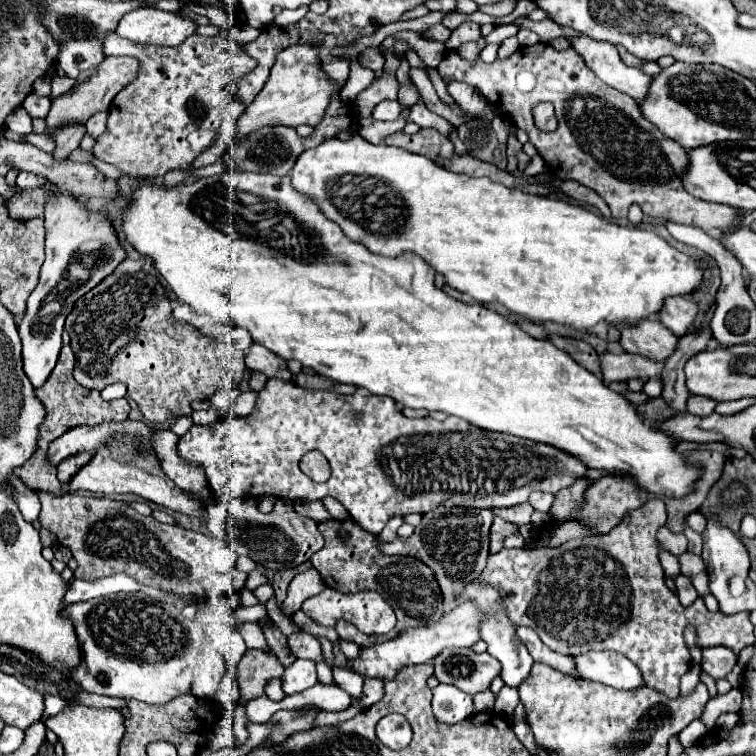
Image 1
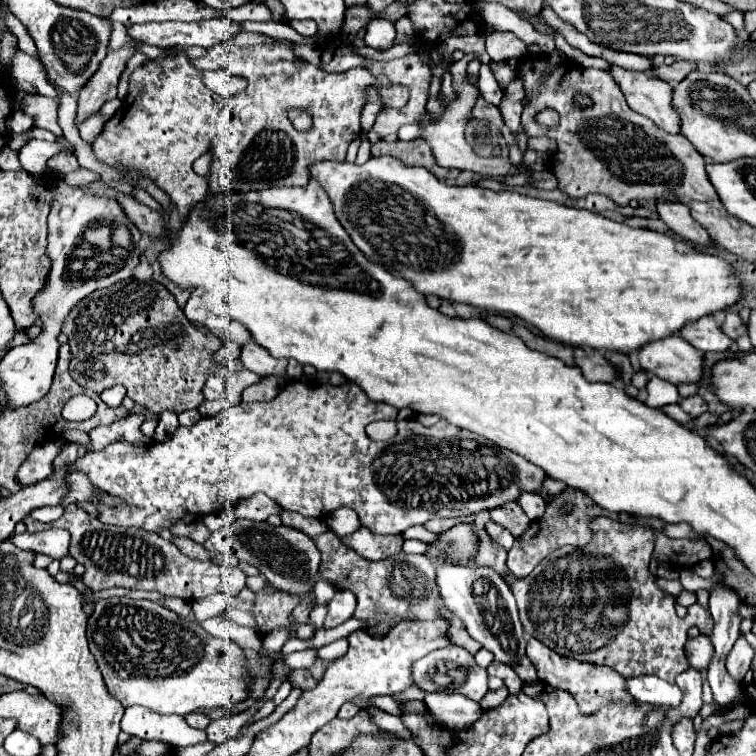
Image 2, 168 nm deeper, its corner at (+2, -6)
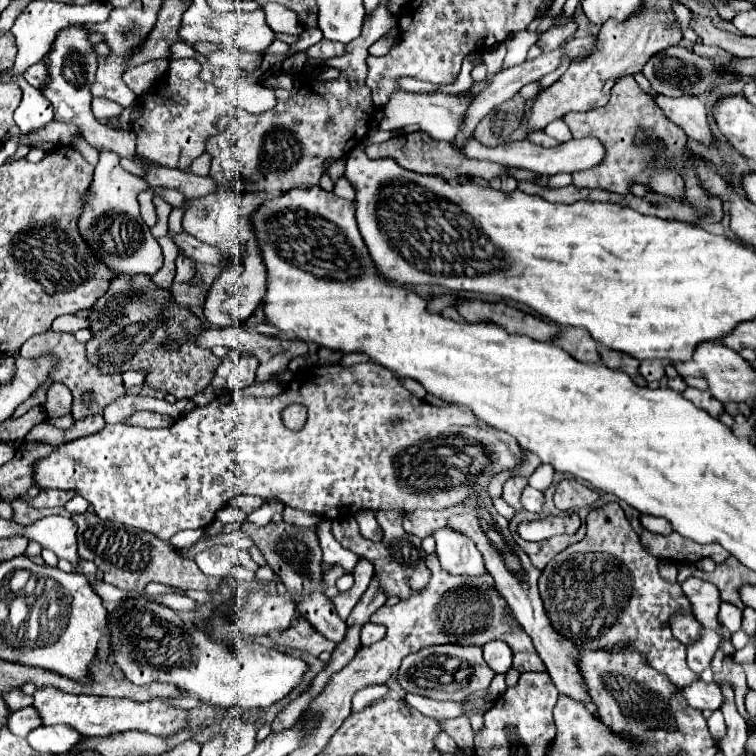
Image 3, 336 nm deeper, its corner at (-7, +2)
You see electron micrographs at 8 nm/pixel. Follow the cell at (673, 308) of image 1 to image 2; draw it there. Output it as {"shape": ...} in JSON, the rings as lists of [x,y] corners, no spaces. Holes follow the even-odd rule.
{"shape":[[[723,313],[707,315],[707,317],[699,319],[697,323],[689,323],[681,331],[681,337],[703,353],[709,353],[709,351],[721,353],[721,351],[727,351],[735,343],[733,339],[729,339],[723,333],[721,325],[723,325]]]}

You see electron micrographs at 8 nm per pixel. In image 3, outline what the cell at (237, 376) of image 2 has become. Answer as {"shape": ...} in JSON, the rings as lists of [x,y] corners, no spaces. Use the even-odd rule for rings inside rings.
{"shape":[[[240,355],[234,361],[234,369],[230,373],[230,387],[244,389],[252,385],[256,379],[256,369],[258,369],[258,359],[254,359],[252,355]]]}

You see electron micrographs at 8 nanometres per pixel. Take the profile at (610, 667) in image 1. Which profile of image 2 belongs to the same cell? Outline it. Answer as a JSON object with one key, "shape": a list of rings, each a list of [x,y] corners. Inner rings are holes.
{"shape":[[[653,675],[627,679],[627,691],[639,703],[649,703],[655,707],[679,707],[683,699],[683,691],[675,683],[667,683]]]}

